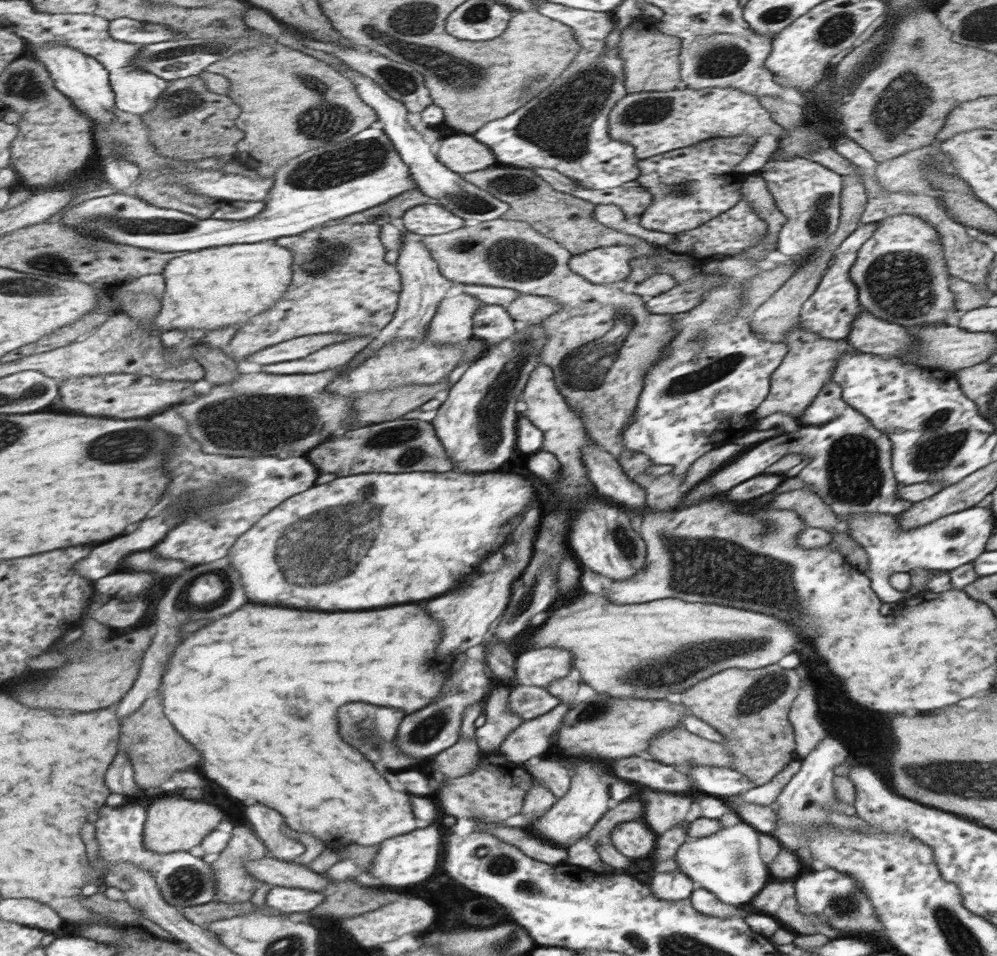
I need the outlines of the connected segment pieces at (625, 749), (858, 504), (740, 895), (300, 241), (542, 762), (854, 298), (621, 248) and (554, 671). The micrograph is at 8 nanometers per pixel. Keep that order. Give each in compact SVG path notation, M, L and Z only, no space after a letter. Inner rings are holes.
M592 696L588 702L581 702L568 709L567 716L557 730L557 751L578 758L612 760L634 757L636 752L648 748L648 740L662 730L681 726L688 715L683 704L674 704L666 699L614 700L610 696ZM600 704L600 714L598 714Z
M828 381L811 404L804 409L802 417L797 419L800 429L796 432L787 432L776 437L768 438L742 454L742 458L734 458L726 470L718 470L710 482L702 482L702 486L694 486L690 496L679 508L692 506L700 500L706 500L712 494L726 492L736 484L764 474L764 468L776 463L786 454L798 454L800 462L809 461L805 468L797 475L804 484L812 486L808 492L816 492L824 504L828 504L837 518L848 518L856 514L898 514L910 509L914 502L901 498L900 484L893 470L892 440L887 434L870 422L865 414L850 406L844 400L844 391Z
M740 822L736 826L722 827L711 836L692 838L678 848L675 854L678 869L694 884L694 889L704 888L730 906L751 904L768 882L768 870L760 860L758 834L752 826Z
M342 223L276 240L298 256L293 285L285 300L238 332L231 344L236 351L235 360L243 362L260 350L294 338L322 334L364 337L389 325L396 316L404 287L397 264L386 262L386 246L379 238L380 230L376 223Z
M547 755L536 760L526 761L524 768L529 768L528 773L538 778L540 784L557 798L561 799L569 790L574 769L558 763L554 757Z
M877 222L860 224L836 248L834 258L822 280L800 310L799 326L802 331L834 341L845 340L848 337L849 332L851 332L851 323L861 310L858 288L856 288L854 280L850 278L850 267L854 265L854 261L858 257L858 249L872 236L878 225Z
M614 245L607 247L600 247L586 251L582 254L573 255L569 266L573 268L582 278L588 280L595 285L613 285L617 286L626 277L632 273L632 268L629 262L632 259L632 247L626 245Z
M540 648L516 655L514 685L547 688L550 682L568 676L570 654L554 648Z

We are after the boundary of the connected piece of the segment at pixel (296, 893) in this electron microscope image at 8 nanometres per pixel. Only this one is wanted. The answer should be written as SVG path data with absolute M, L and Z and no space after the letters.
M274 886L267 894L266 905L282 912L312 912L326 902L327 892L314 892L304 888Z

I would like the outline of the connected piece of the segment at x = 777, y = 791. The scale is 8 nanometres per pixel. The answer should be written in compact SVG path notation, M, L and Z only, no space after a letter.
M796 758L794 761L786 765L772 781L763 784L762 786L752 787L740 794L740 799L744 799L749 804L757 806L773 806L778 795L782 794L786 784L798 772L802 766L802 759Z

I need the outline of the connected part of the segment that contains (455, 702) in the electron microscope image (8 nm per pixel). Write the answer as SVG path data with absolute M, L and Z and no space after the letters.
M484 644L473 646L464 652L464 666L458 672L451 672L445 679L444 695L424 709L406 715L401 722L398 748L402 748L402 754L429 761L438 753L445 752L450 746L457 744L461 738L465 712L469 712L470 705L483 705L489 696L486 688L492 686L492 680L484 670Z

